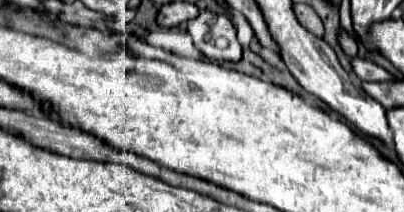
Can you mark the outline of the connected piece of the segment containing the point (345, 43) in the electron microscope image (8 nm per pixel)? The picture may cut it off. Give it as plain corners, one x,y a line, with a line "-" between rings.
343,27
339,29
337,39
339,39
339,45
341,45
341,49
343,49
345,55
349,55
349,57
357,57
357,55
359,55
359,43
357,43
355,37
349,35

